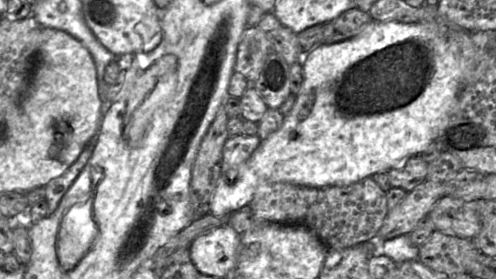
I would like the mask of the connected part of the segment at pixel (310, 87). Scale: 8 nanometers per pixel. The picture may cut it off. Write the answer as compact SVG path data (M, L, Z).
M371 21L358 35L349 40L337 43L326 44L319 42L309 52L304 54L302 59L302 84L296 95L295 104L291 112L284 117L281 128L261 141L258 148L250 159L240 167L235 180L229 181L220 177L210 203L209 214L214 216L229 216L234 211L249 205L256 189L268 183L286 182L308 187L348 186L364 178L371 177L381 171L390 171L399 168L413 156L423 152L434 140L437 139L447 123L448 117L456 103L456 100L463 88L475 80L477 62L477 47L473 44L470 33L477 31L466 31L454 24L436 22L377 22Z

